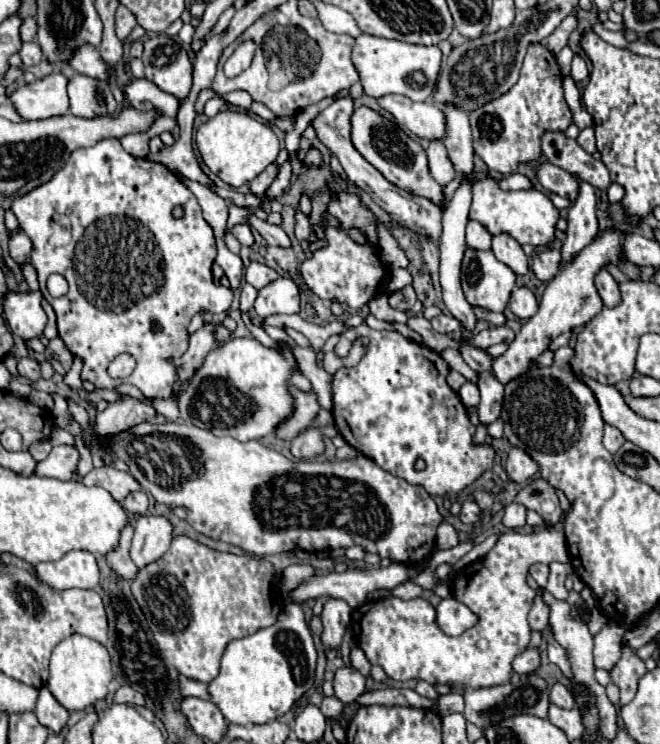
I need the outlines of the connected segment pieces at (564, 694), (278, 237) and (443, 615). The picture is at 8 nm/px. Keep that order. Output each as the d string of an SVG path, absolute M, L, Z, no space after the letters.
M560 683L552 685L552 689L550 689L550 701L552 701L554 705L562 707L562 709L574 709L574 707L576 707L572 693L570 693L564 685L560 685Z
M254 213L248 215L248 225L254 227L270 245L278 245L278 247L290 247L290 239L288 235L278 227L278 225L270 225L262 219L258 219Z
M454 597L442 599L442 603L436 607L436 613L438 613L438 625L446 635L462 635L478 621L478 617Z

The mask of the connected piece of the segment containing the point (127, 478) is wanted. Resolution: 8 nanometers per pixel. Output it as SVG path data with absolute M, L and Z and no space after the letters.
M100 467L100 469L92 469L84 479L82 479L84 485L92 487L92 485L98 485L102 489L106 489L116 501L122 501L126 495L134 493L140 489L140 483L130 475L130 473L124 473L124 471L116 471L114 467Z

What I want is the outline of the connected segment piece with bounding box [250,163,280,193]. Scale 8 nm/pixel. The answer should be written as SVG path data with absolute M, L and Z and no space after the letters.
M270 163L252 183L250 183L250 189L252 189L252 193L264 193L270 185L272 185L272 181L276 179L276 175L278 175L278 165L276 163Z

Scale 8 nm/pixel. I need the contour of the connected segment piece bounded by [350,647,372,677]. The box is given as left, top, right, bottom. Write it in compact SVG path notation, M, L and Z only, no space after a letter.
M354 647L350 657L352 657L352 667L354 667L354 669L358 669L364 677L370 677L370 669L372 669L372 665L370 665L370 663L368 663L368 659L364 657L362 649L360 649L360 647Z

